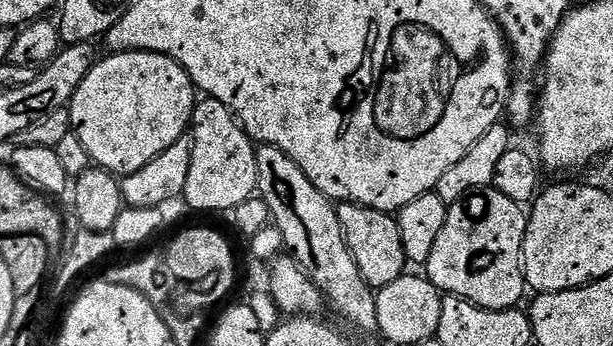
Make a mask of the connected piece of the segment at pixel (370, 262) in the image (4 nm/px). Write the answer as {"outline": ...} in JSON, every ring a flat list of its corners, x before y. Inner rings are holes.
{"outline":[[351,203,337,204,336,214,350,255,366,284,371,285,373,290,379,291,382,287,394,283,394,279,405,276,406,258,400,239,400,227,395,216,365,205]]}

